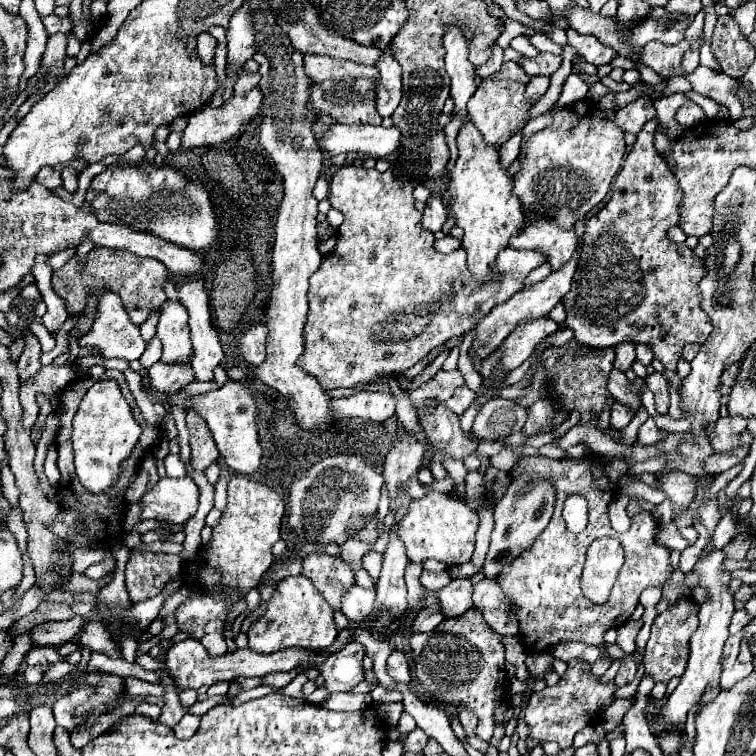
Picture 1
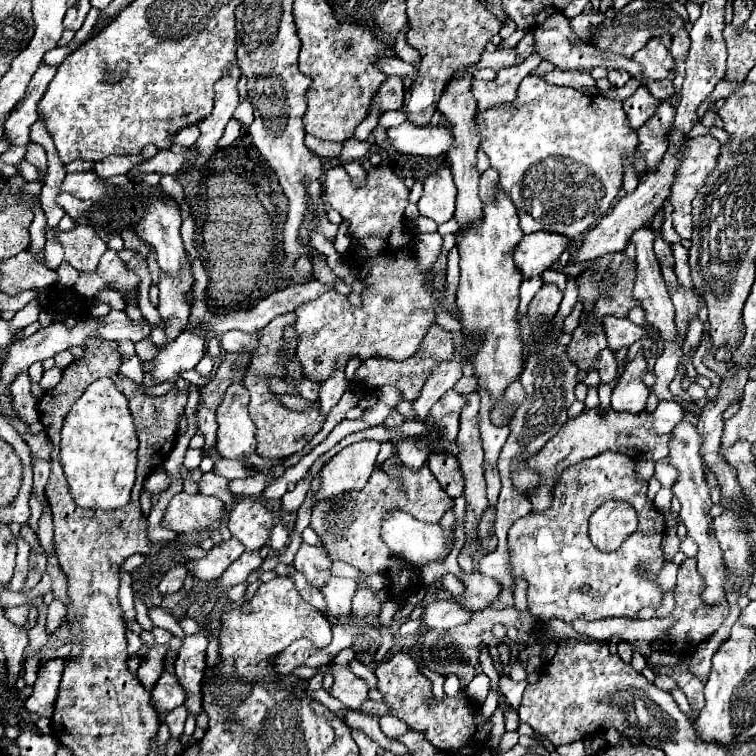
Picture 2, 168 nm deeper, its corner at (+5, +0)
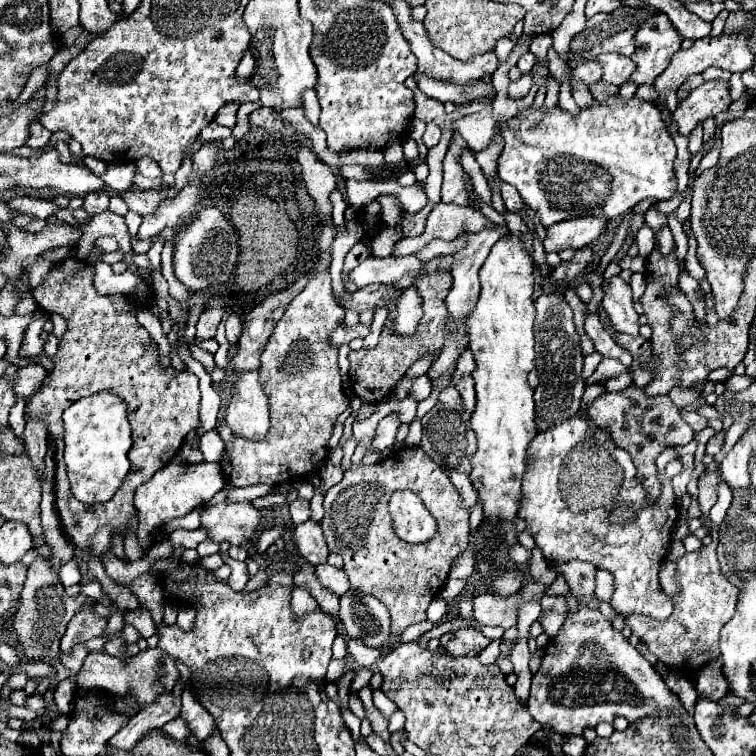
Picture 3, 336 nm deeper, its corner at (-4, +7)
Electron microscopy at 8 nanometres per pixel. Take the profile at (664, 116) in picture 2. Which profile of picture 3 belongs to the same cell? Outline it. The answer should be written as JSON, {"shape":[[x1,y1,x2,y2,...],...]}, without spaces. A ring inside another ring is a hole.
{"shape":[[706,81,704,85,694,89,686,101,678,105,678,109,674,111,674,121,678,121,682,135,688,135,690,129,694,129,698,123,726,111,730,103,732,97,728,83]]}

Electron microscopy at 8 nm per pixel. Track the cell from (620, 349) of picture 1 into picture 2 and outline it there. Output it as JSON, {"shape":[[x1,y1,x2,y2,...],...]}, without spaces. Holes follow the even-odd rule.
{"shape":[[607,316,603,320,603,326,605,326,605,336,607,336,607,342,609,342,609,348,613,352,619,352,619,348,623,346,631,346,633,342,641,340,641,338,650,338,654,341,651,334,633,324,629,318,615,318,615,316]]}

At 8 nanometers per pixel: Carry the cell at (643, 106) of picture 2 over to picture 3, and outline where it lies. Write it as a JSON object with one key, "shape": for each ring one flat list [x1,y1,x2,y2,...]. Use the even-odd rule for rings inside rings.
{"shape":[[752,31,746,33,746,35,740,35,740,37,736,37,736,35,720,35,720,37,708,35,708,37,698,39,694,43,694,47,690,47,686,51,680,49,672,57,670,65,666,67,666,73,662,73,662,77,658,77,658,81,654,81,654,89,660,93,658,101,662,101,670,111,674,111,676,109,676,91,678,91,678,87,686,81,688,75,702,73,708,67,720,67,720,69,726,69,726,71,732,71,732,73,736,73,736,71,742,73,742,71,750,69,752,61,754,61,754,57,752,57,752,53,748,49,750,35,752,35]]}

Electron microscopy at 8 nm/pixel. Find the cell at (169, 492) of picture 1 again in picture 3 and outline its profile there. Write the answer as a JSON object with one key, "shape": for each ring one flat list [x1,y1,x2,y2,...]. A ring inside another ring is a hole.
{"shape":[[250,501,218,503,214,507,206,505,206,511,200,519,212,541,242,545,244,541,256,539,262,523,262,513]]}

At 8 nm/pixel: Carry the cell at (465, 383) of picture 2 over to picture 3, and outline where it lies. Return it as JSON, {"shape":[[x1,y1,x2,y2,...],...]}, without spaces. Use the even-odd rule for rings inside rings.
{"shape":[[466,349,458,361,458,367,456,367,456,373,454,373,454,379,452,379,451,384,456,385,458,383,458,377,462,377,462,373,472,373,474,369,474,359,472,359,472,351]]}

